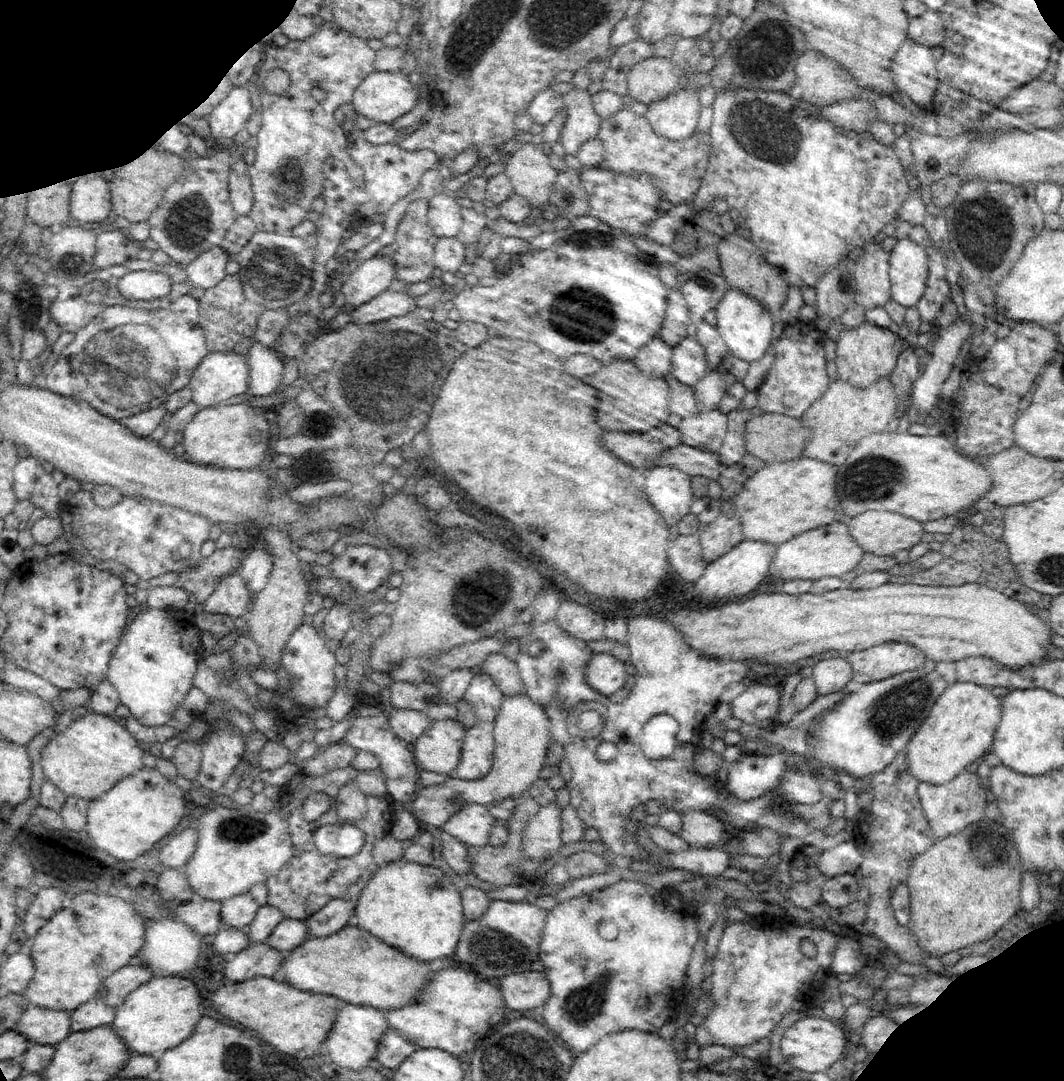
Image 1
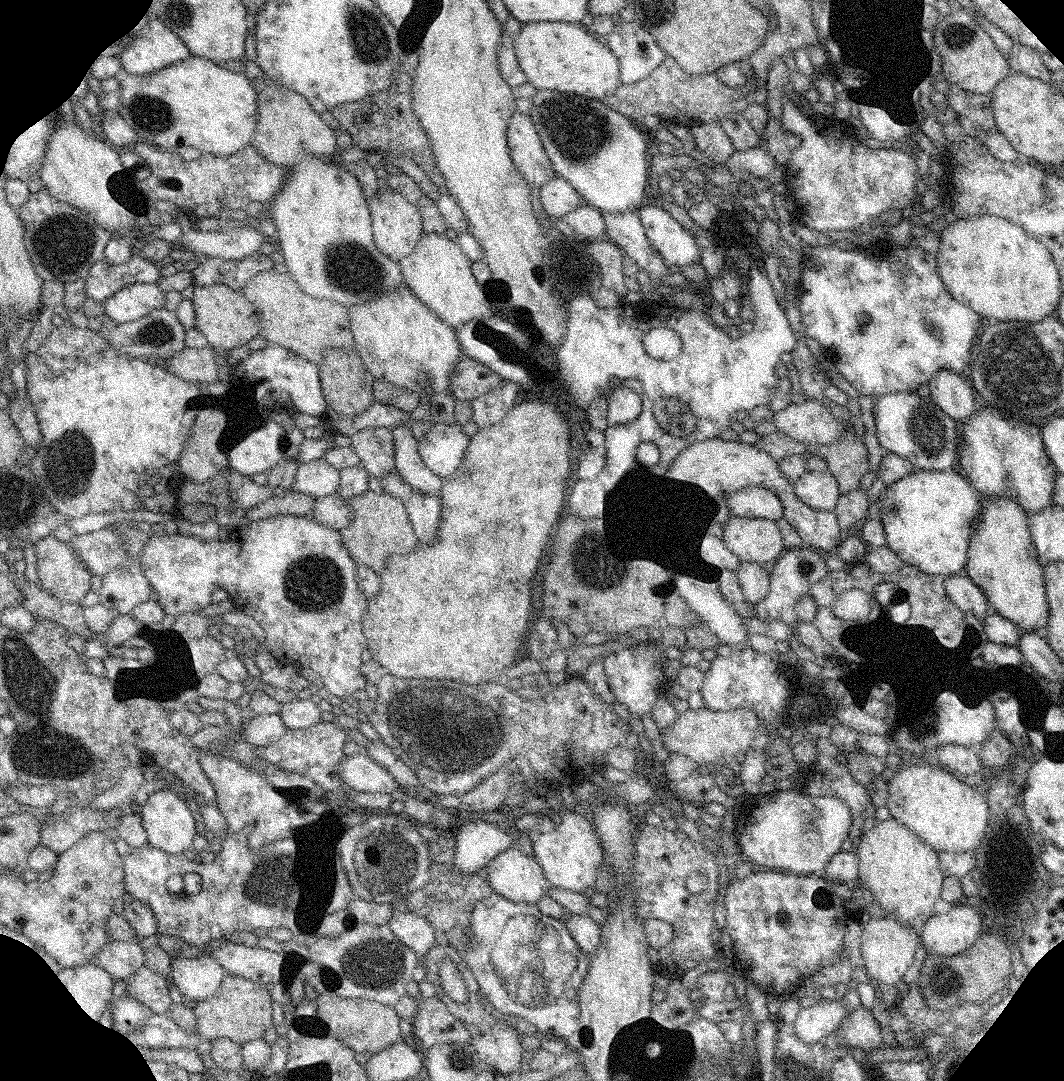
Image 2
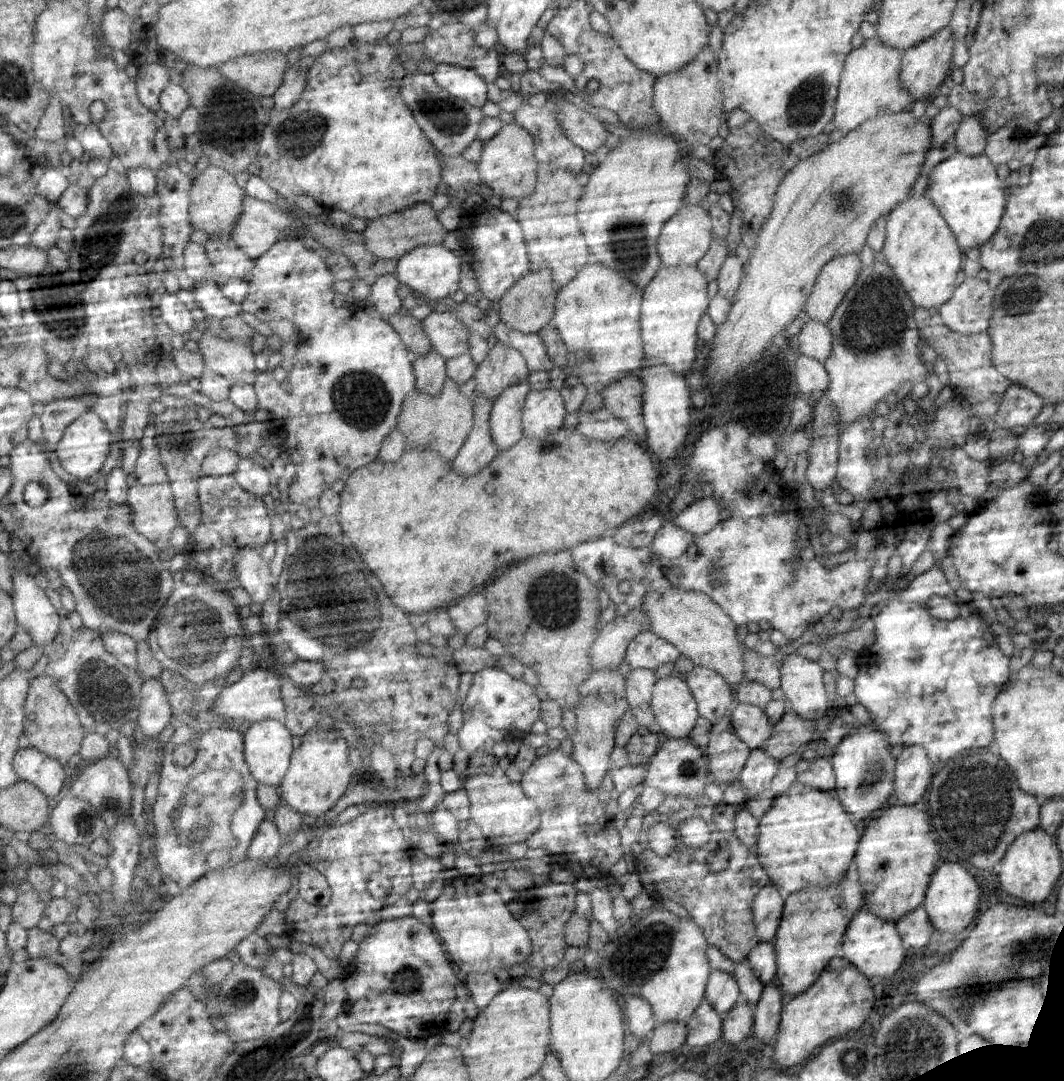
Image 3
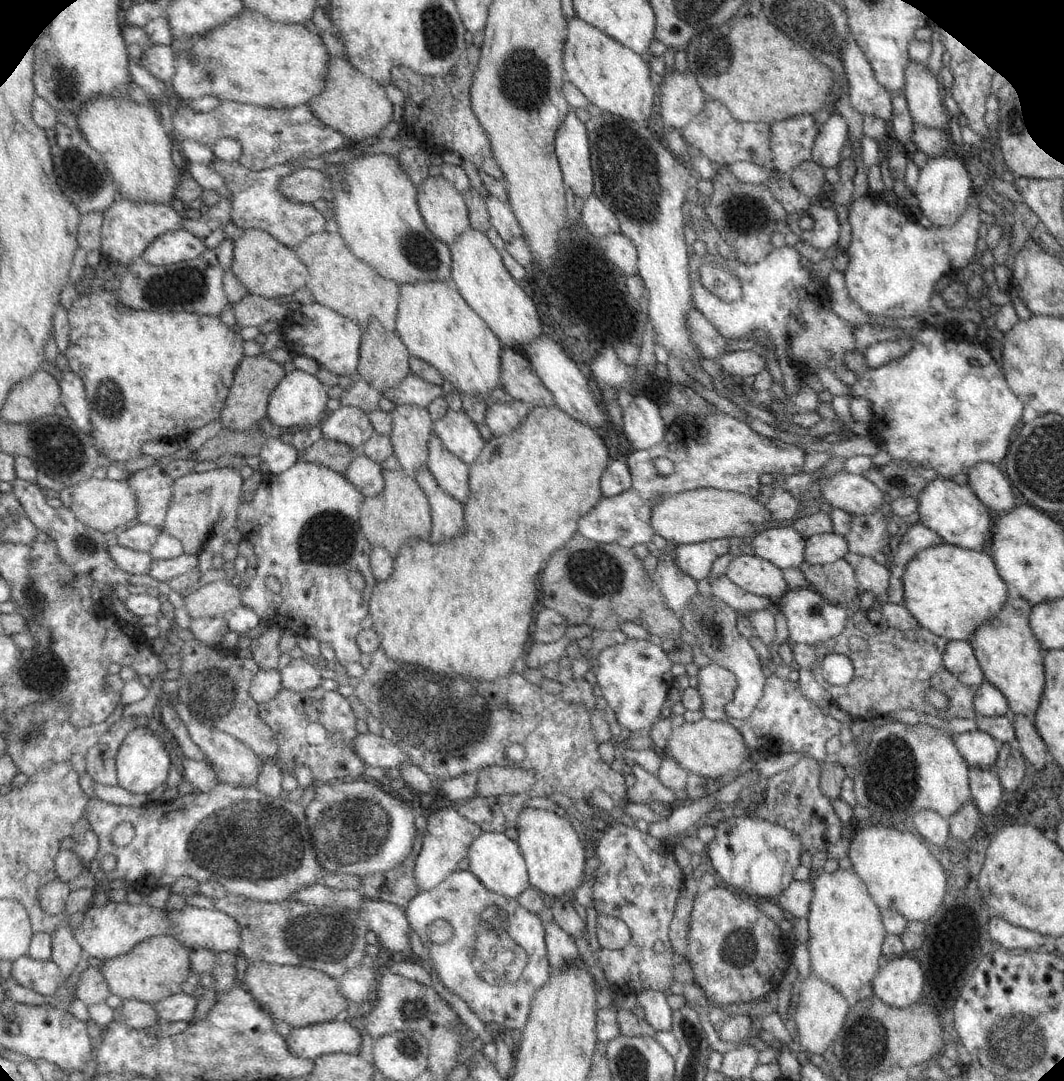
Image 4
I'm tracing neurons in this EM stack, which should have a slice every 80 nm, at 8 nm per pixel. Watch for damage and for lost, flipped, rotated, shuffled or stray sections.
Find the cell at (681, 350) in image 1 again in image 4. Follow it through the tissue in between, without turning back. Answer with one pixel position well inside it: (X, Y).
(351, 426)

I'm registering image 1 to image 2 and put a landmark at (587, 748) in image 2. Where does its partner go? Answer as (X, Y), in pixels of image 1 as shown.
(310, 499)

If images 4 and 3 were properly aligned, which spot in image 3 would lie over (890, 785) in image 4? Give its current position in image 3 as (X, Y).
(630, 965)

